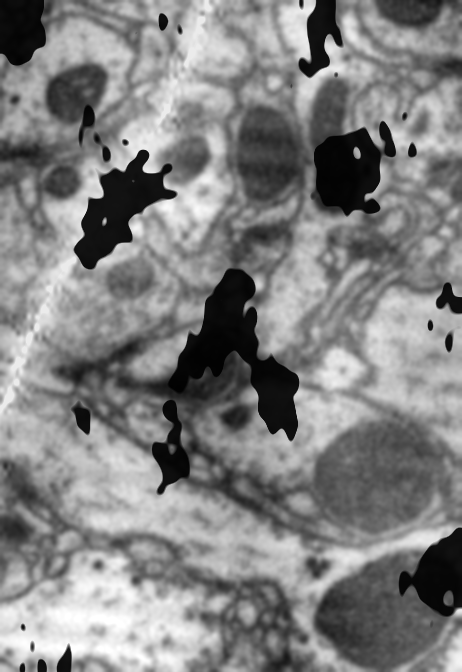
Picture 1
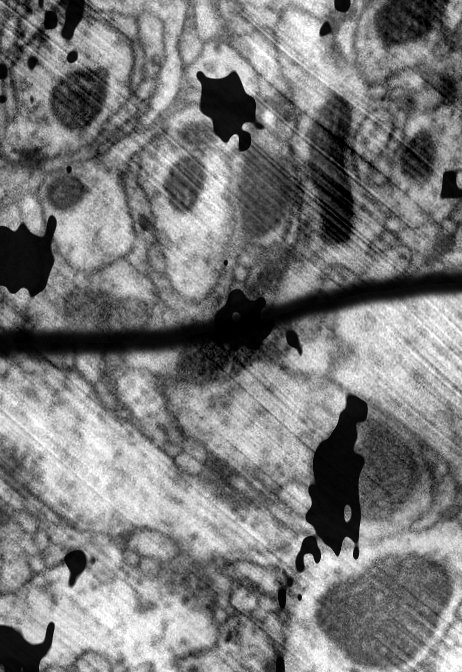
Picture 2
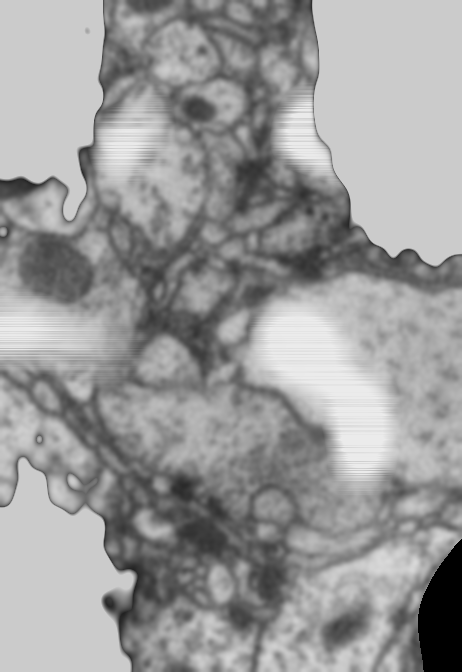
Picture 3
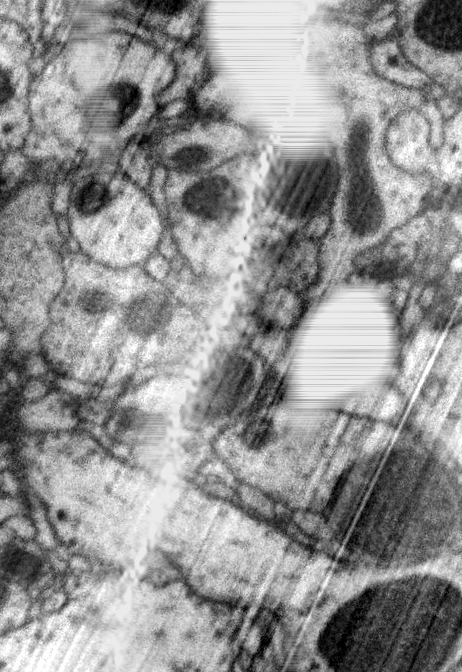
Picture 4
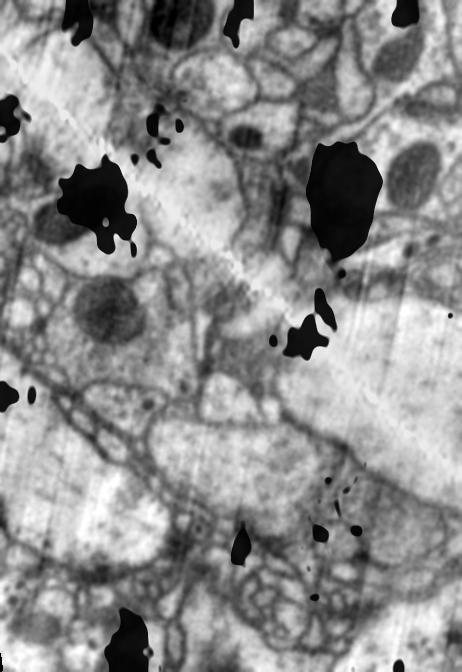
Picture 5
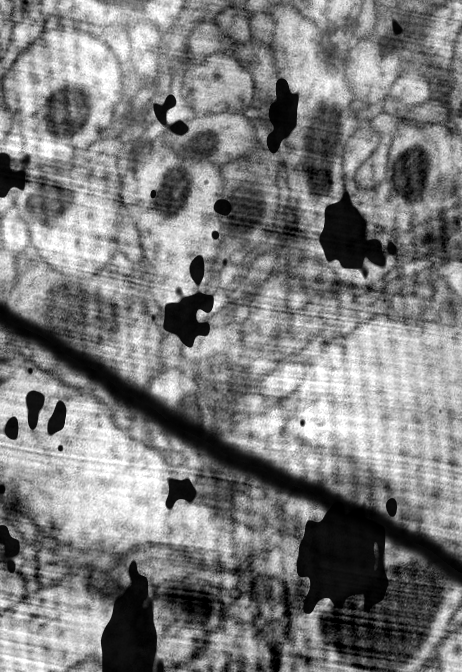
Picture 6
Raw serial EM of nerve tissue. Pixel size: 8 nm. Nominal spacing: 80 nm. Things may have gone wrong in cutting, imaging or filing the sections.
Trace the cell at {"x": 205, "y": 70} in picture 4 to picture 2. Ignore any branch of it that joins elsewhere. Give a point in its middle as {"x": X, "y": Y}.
{"x": 153, "y": 29}

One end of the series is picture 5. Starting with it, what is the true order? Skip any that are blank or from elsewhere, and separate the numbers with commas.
5, 3, 6, 2, 1, 4

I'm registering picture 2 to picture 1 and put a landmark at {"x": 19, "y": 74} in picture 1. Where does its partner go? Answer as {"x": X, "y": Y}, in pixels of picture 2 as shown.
{"x": 23, "y": 76}

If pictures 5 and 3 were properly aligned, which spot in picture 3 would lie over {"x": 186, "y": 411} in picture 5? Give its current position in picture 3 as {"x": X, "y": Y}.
{"x": 128, "y": 370}

